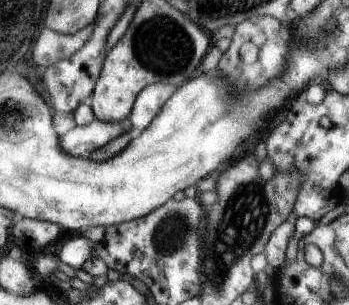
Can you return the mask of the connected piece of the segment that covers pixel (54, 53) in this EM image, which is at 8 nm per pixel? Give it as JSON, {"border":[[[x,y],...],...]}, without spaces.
{"border":[[[96,20],[80,32],[70,35],[62,35],[41,27],[32,45],[34,63],[44,68],[52,63],[58,63],[62,59],[68,59],[90,39],[94,25],[96,25]]]}

